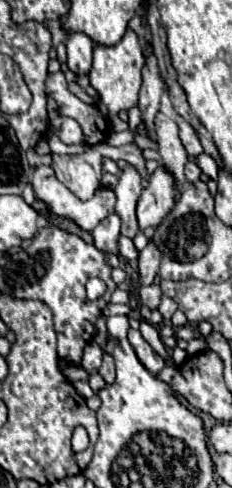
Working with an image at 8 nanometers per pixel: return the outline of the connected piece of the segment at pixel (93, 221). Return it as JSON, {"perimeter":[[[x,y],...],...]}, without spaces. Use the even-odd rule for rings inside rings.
{"perimeter":[[[47,165],[35,167],[31,183],[35,195],[45,201],[55,215],[73,219],[85,231],[93,231],[113,213],[115,207],[115,193],[111,189],[99,187],[91,199],[81,201],[55,177],[55,171]]]}

